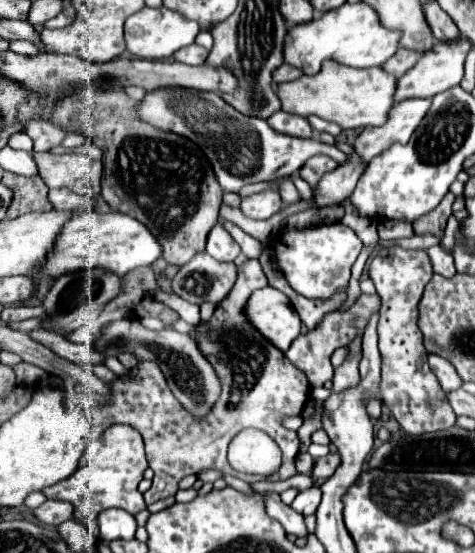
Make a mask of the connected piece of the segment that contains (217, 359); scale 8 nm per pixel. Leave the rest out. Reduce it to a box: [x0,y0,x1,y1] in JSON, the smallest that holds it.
[92,259,310,505]

